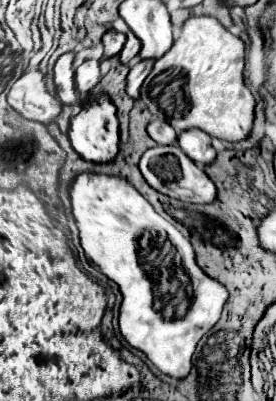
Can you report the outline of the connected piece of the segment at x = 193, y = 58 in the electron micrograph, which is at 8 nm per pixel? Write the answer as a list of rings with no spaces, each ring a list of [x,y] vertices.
[[[213,16],[187,18],[181,36],[155,62],[141,88],[141,100],[151,114],[185,132],[199,128],[213,138],[243,142],[251,136],[255,122],[255,98],[243,80],[245,42],[233,36]]]

